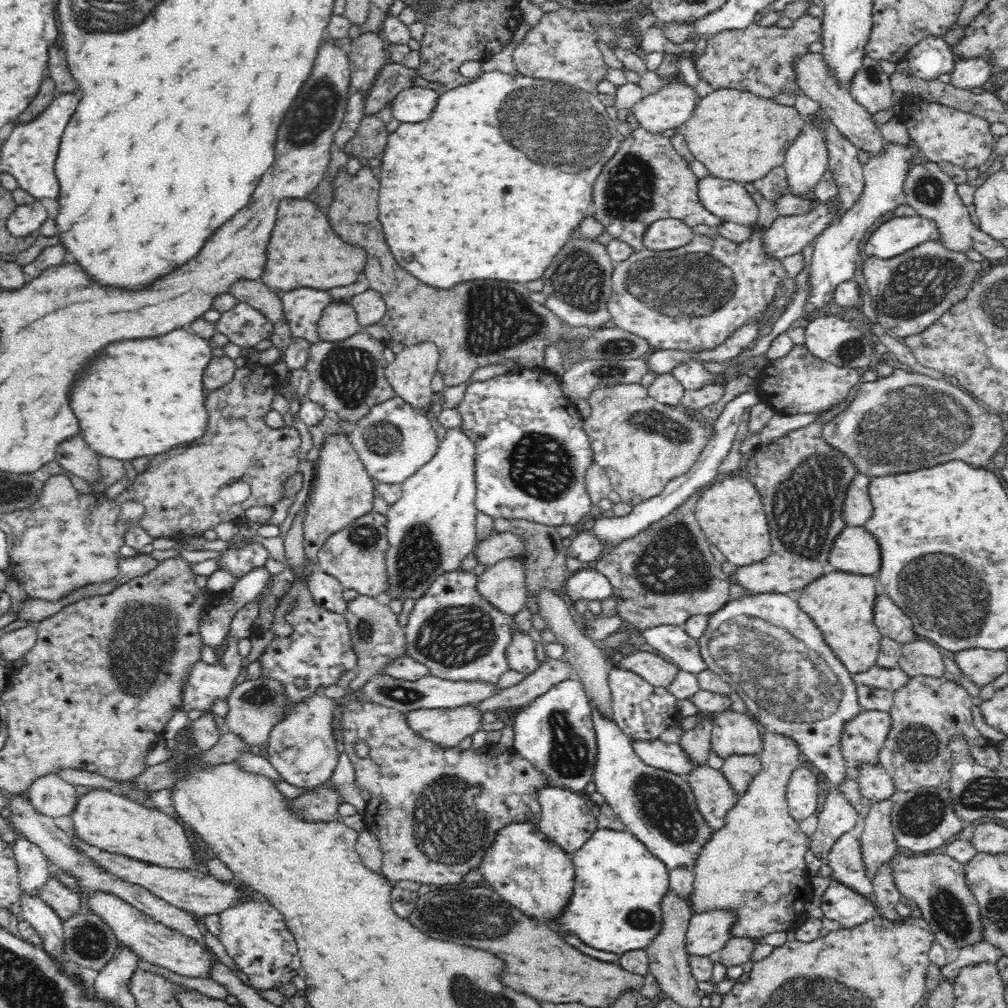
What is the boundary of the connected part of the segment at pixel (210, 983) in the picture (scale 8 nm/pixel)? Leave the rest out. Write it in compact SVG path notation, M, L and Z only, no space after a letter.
M138 959L138 967L142 968L142 970L158 972L158 974L174 980L176 984L182 984L182 986L186 986L189 989L197 989L202 994L212 998L225 999L229 995L227 988L223 984L218 984L216 980L212 980L212 978L182 976L181 974L176 974L176 972L168 970L168 968L162 968L158 964L152 964L140 959Z

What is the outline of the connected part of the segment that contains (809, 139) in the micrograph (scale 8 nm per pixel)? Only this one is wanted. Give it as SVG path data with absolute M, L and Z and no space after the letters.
M810 117L801 135L785 152L783 167L786 173L786 188L790 195L805 197L827 171L827 148L823 133Z

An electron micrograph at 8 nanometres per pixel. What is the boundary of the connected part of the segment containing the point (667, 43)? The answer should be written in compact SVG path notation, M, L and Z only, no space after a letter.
M658 22L646 28L639 39L636 52L642 59L647 54L652 54L652 52L665 52L679 55L683 50L688 50L693 53L696 49L696 42L676 44L676 42L670 40L670 37L664 36L664 28Z

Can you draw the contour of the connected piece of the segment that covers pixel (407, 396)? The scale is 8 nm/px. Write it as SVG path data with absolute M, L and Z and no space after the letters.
M430 341L404 346L401 352L395 354L394 360L386 365L385 376L396 391L396 396L403 398L416 409L435 402L432 377L436 374L439 357L438 347Z

